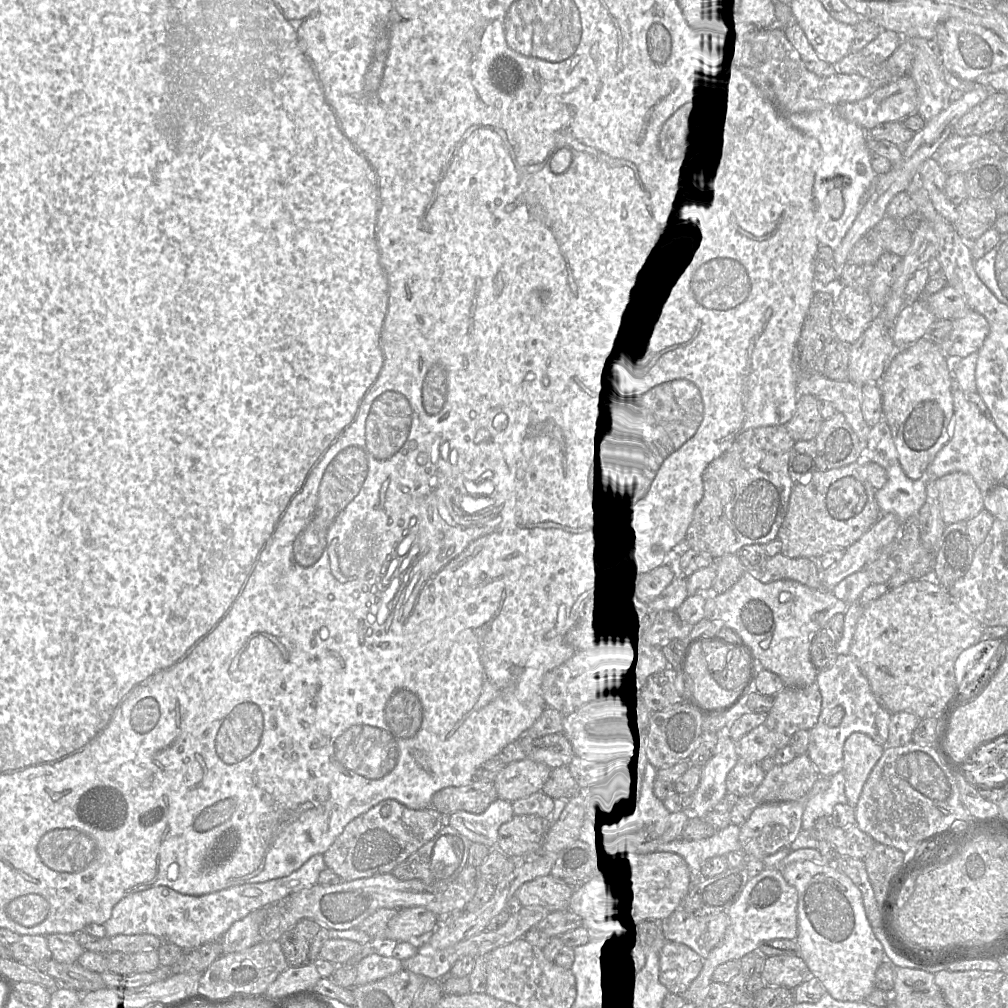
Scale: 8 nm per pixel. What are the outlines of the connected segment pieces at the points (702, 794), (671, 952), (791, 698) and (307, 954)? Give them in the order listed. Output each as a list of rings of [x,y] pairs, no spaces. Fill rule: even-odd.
[[[714,733],[714,734],[719,734],[719,741],[717,743],[713,757],[702,768],[700,783],[696,791],[693,793],[693,802],[691,806],[688,808],[688,818],[692,817],[704,818],[710,811],[714,809],[716,804],[718,804],[723,799],[723,797],[728,793],[726,786],[727,775],[739,761],[739,756],[737,753],[737,743],[735,743],[727,733]]]
[[[667,941],[660,950],[659,980],[669,993],[682,995],[703,968],[703,959],[690,947]]]
[[[817,683],[806,688],[784,688],[774,696],[774,704],[766,715],[766,726],[774,736],[774,751],[789,745],[793,734],[799,730],[810,730],[818,722],[821,712],[821,693]]]
[[[302,919],[278,940],[289,967],[305,966],[318,959],[323,944],[329,939],[328,929],[311,919]]]

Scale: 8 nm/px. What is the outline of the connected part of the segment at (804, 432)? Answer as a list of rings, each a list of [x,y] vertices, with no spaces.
[[[799,394],[795,413],[785,426],[795,442],[813,440],[820,432],[823,421],[819,400],[811,394]]]

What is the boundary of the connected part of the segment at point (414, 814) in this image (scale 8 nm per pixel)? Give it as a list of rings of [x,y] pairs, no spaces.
[[[386,799],[349,822],[323,854],[326,867],[342,881],[391,873],[447,824],[447,816],[433,807],[411,809],[394,799]]]

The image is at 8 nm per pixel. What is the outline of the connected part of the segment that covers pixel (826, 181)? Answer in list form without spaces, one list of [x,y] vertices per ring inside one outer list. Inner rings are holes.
[[[826,106],[809,114],[787,114],[786,118],[793,127],[803,134],[815,138],[820,144],[822,158],[813,185],[817,220],[816,236],[819,245],[828,246],[834,251],[853,226],[863,206],[865,196],[877,179],[871,165],[874,155],[866,145],[867,130],[843,118],[836,106]],[[835,187],[840,188],[844,201],[843,214],[837,220],[830,217],[826,206],[828,192]]]

